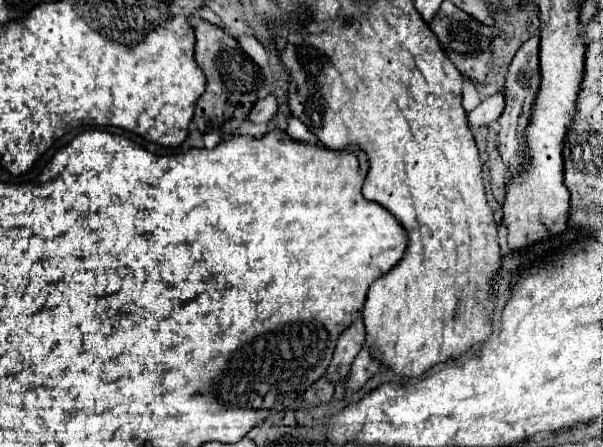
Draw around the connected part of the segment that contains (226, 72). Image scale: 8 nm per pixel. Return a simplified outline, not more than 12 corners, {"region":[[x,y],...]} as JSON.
{"region":[[192,16],[206,76],[194,122],[226,138],[258,100],[254,60],[222,28]]}

